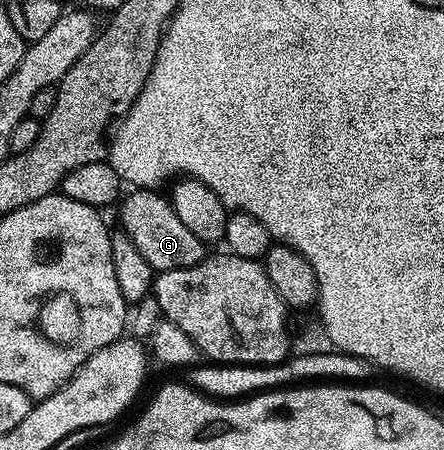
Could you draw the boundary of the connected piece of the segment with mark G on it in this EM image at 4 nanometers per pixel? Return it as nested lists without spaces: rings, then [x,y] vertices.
[[[155,188],[132,189],[131,195],[127,199],[124,197],[121,202],[121,229],[129,236],[129,240],[133,240],[133,244],[137,244],[137,252],[141,252],[145,260],[149,260],[151,269],[156,272],[196,266],[208,257],[208,247],[197,236],[193,236],[193,232],[189,232],[185,224],[181,224],[170,201],[164,195],[162,198],[159,192]]]

